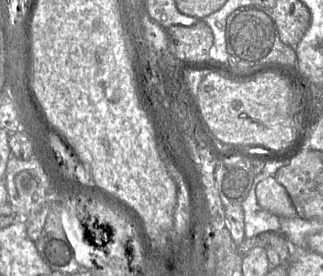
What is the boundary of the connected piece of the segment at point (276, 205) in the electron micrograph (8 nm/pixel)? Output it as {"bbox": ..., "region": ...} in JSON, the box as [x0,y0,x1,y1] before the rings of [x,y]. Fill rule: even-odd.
{"bbox":[256,176,297,218],"region":[[[269,176],[257,184],[256,197],[262,209],[279,218],[294,218],[297,216],[296,209],[286,189],[274,176]]]}

